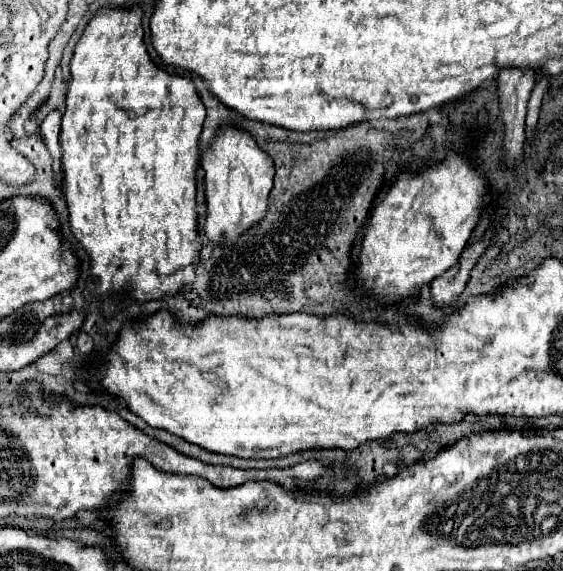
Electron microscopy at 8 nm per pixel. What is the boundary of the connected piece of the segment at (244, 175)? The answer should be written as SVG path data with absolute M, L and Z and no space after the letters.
M221 127L209 151L201 155L201 167L205 169L205 197L207 197L207 221L205 235L215 245L233 245L243 231L251 229L267 213L269 193L273 189L273 161L265 151L257 147L251 135L235 129Z

